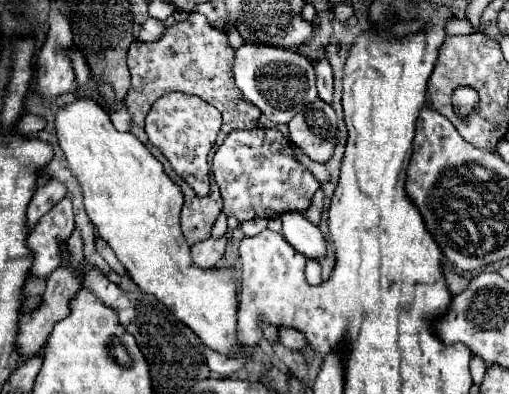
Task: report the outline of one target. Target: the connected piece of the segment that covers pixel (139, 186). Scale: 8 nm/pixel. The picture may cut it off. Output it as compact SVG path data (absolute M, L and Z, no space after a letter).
M76 98L70 104L64 104L56 112L56 134L60 140L60 148L68 160L72 174L84 192L84 208L94 224L100 238L104 238L118 260L124 264L132 280L146 294L156 296L178 320L190 326L200 340L220 354L236 352L236 274L232 268L194 268L190 258L190 246L180 230L180 210L184 204L182 190L170 176L164 172L162 162L132 134L122 134L114 128L108 112L94 102L92 98Z

